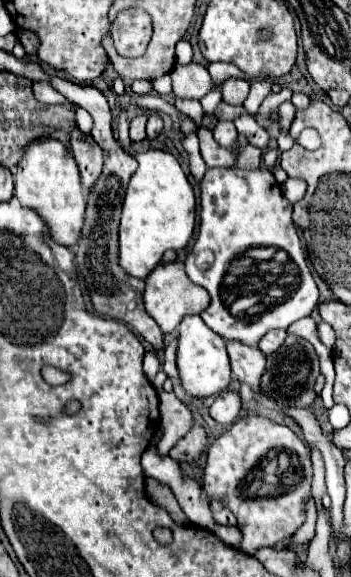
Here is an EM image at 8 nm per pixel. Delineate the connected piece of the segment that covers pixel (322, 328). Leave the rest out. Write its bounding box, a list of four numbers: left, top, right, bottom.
[317,322,335,348]

